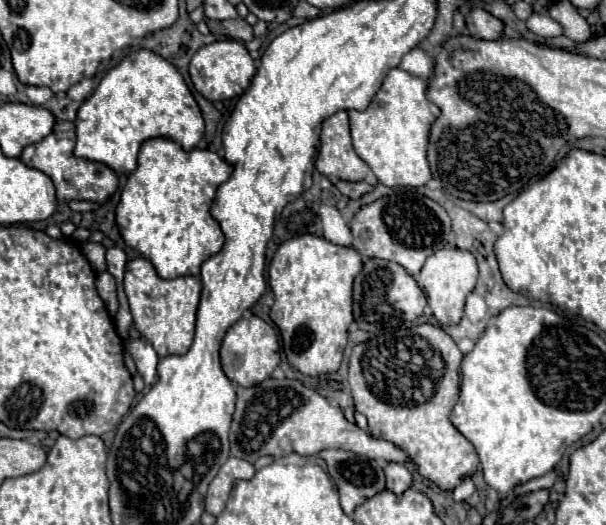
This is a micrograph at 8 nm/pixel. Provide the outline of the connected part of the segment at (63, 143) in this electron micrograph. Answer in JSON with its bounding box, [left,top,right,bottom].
[20,121,118,203]

